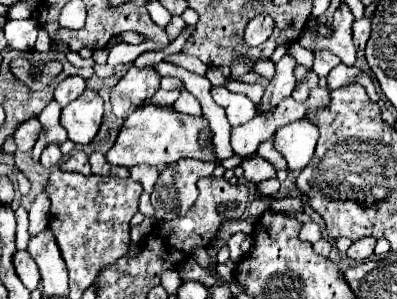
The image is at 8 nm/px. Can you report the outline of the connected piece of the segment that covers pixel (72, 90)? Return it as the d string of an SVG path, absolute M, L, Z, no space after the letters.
M68 76L68 78L64 78L64 80L56 86L56 90L54 90L54 100L56 100L58 104L66 106L66 104L70 104L72 100L76 100L76 98L84 92L84 88L86 88L86 82L84 82L82 76Z

